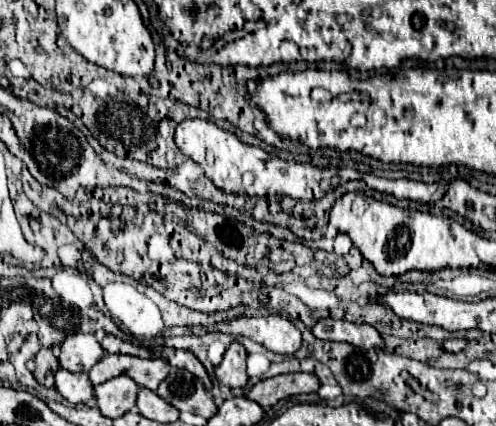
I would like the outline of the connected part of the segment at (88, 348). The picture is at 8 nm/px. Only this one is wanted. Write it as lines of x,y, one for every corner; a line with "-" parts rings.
76,333
66,337
58,359
60,365
72,373
88,373
104,357
104,353
106,351
96,341
94,333

